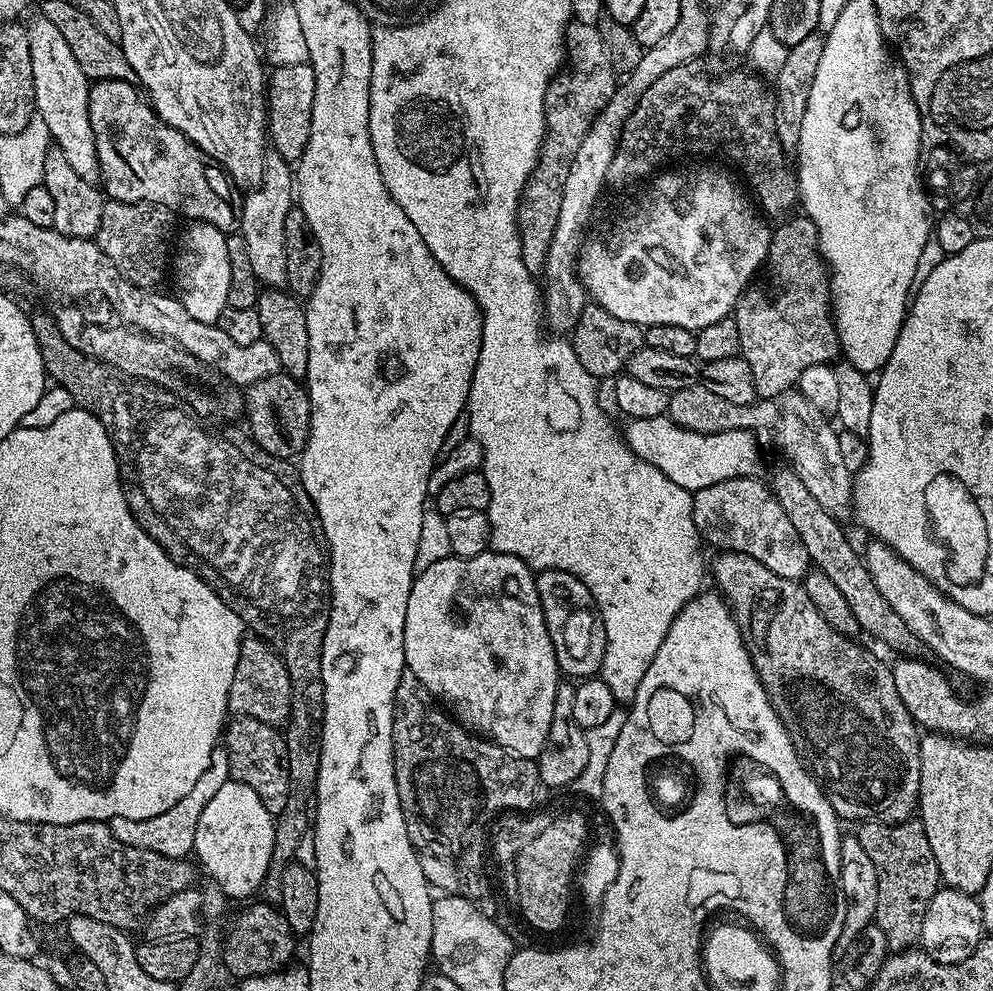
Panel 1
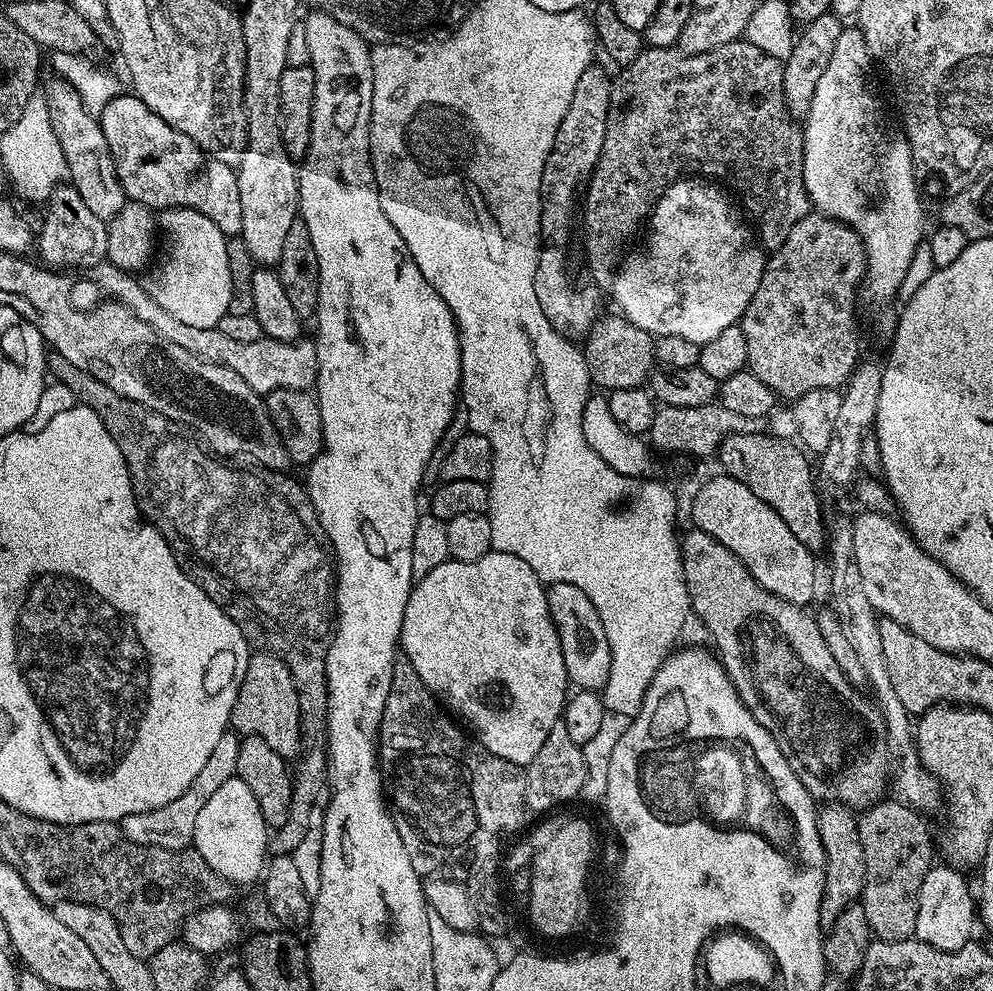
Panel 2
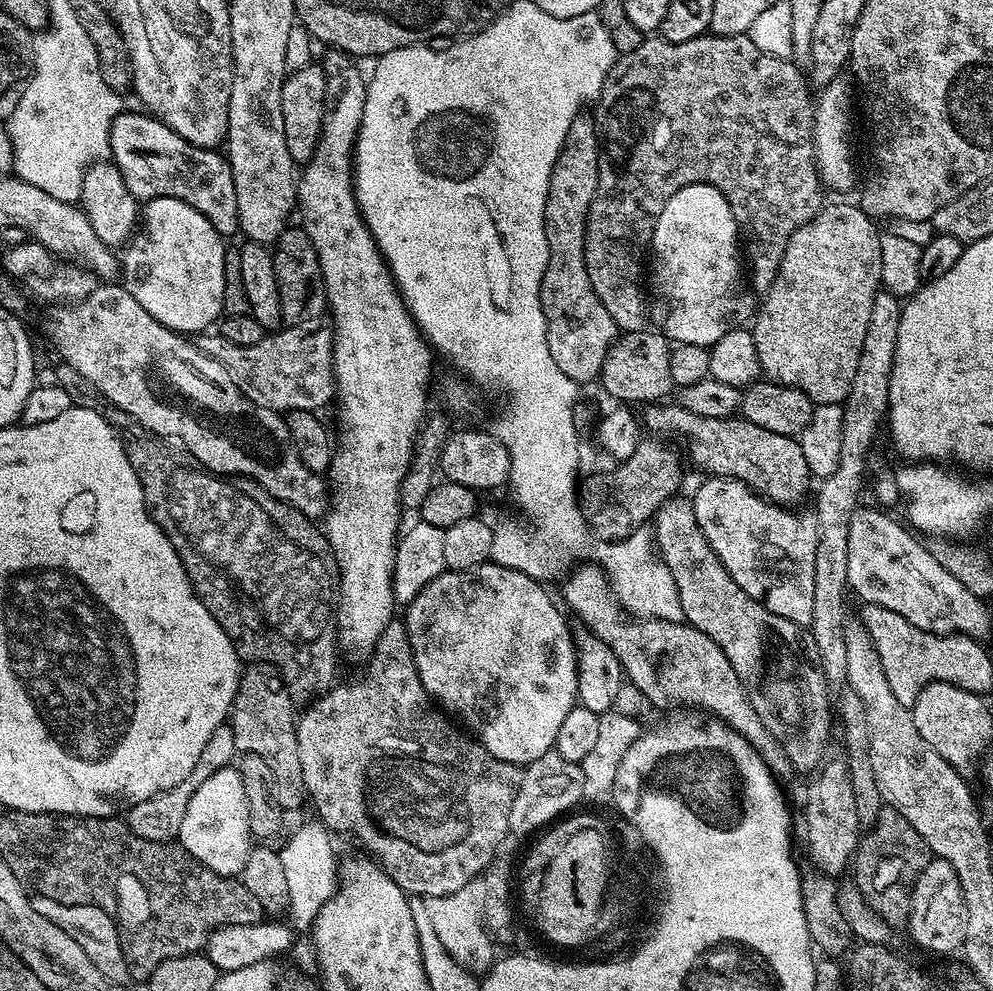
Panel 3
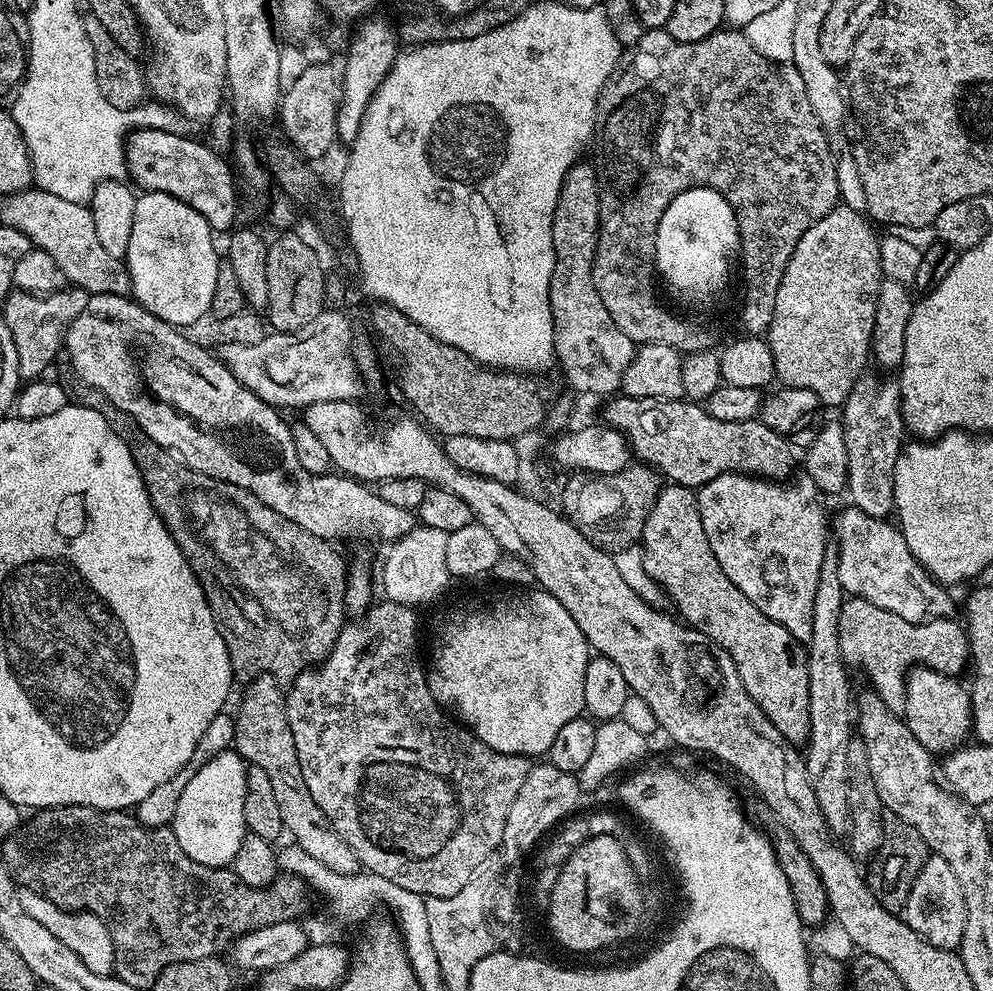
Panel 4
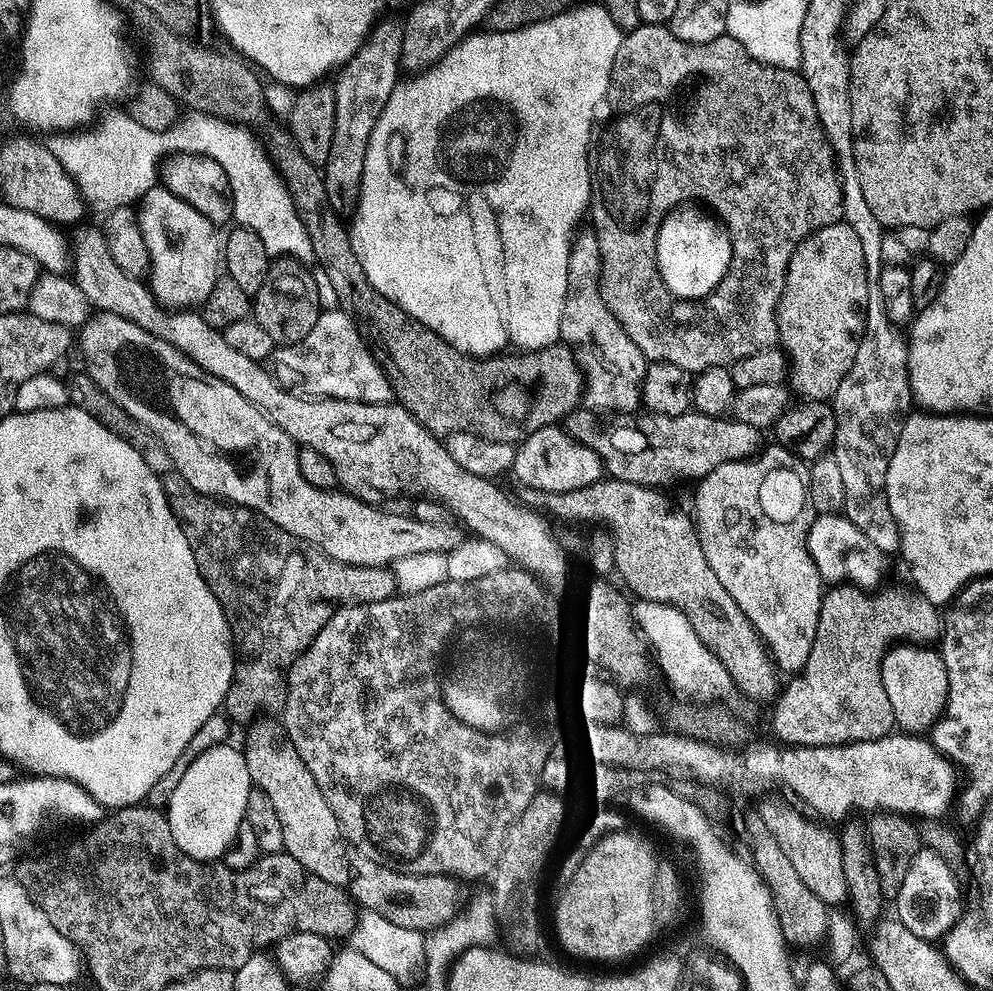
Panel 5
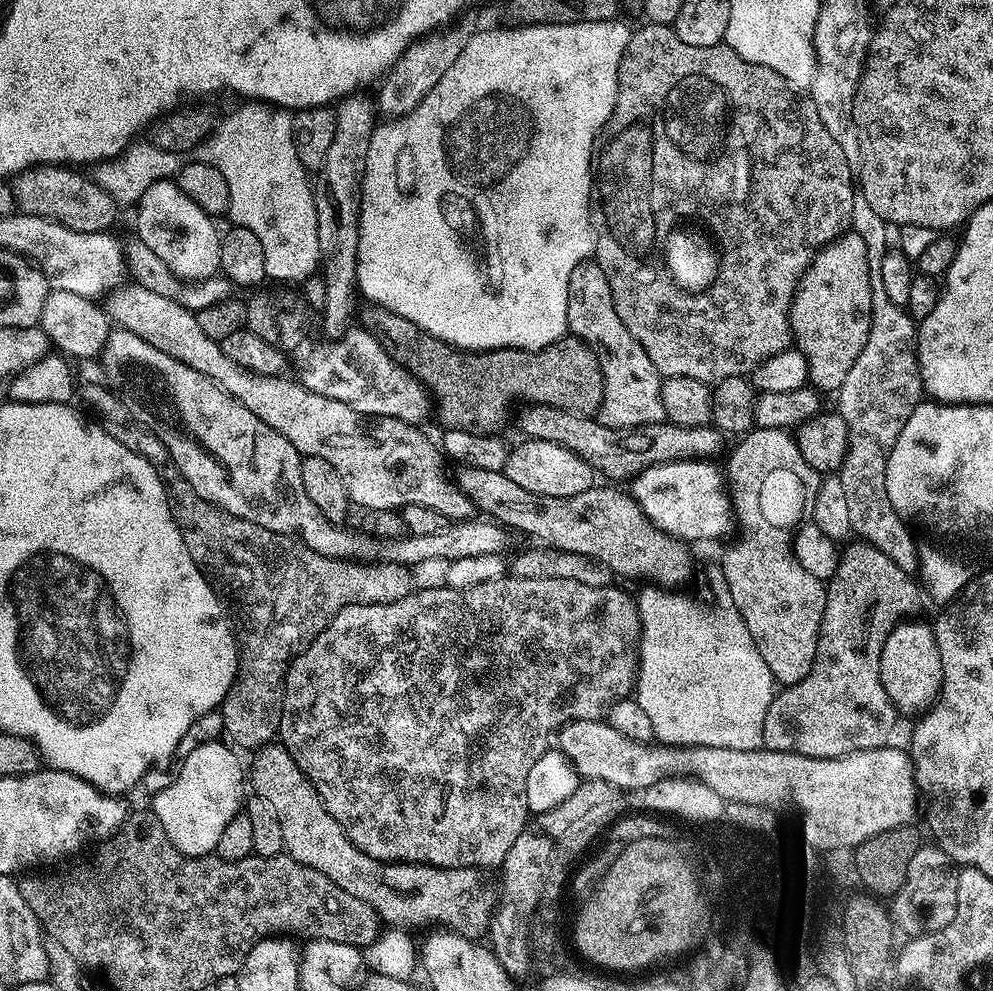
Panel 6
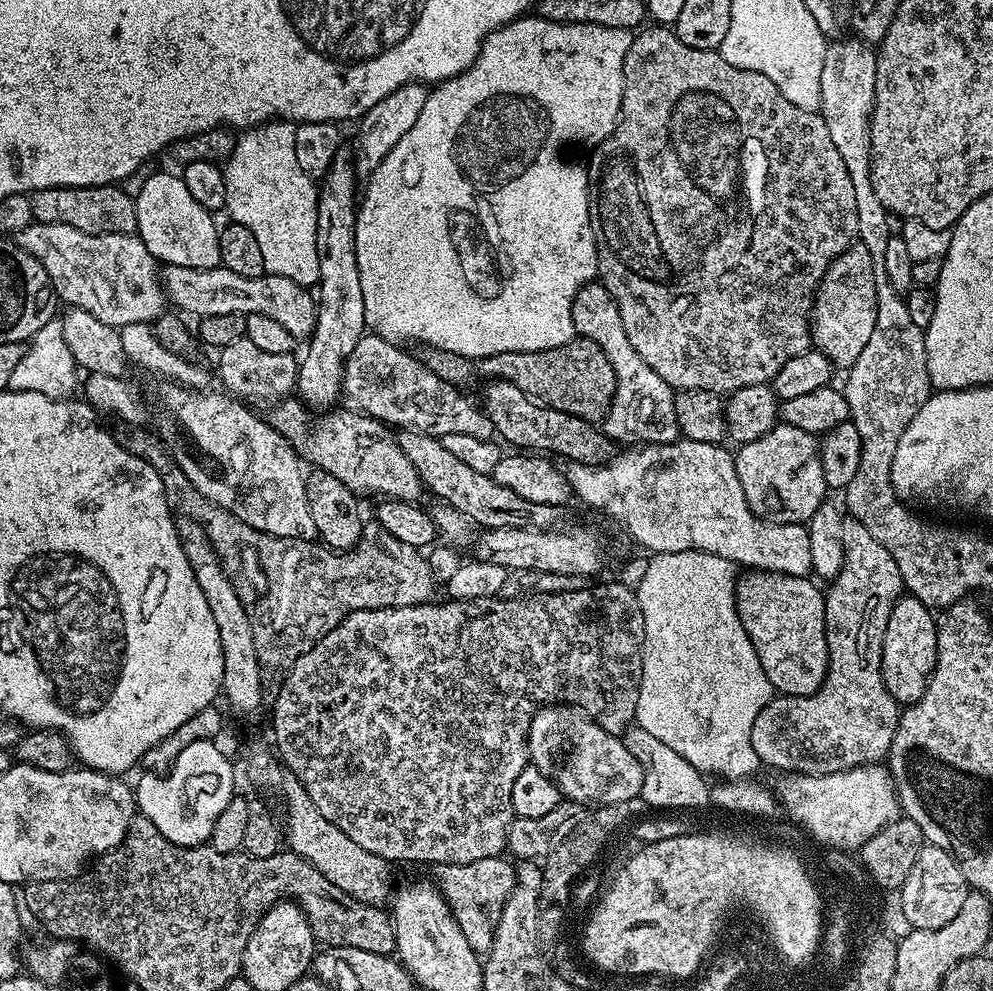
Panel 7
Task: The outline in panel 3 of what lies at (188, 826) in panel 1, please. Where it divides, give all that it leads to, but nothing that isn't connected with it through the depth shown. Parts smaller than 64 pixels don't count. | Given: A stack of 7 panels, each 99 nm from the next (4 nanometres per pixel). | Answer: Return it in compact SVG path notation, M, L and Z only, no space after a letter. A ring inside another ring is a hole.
M221 726L218 730L214 730L214 734L210 734L210 742L206 742L202 754L198 754L194 770L190 770L190 774L186 774L186 778L178 782L178 786L159 792L154 798L146 798L146 802L138 802L127 809L126 823L129 830L138 834L138 838L146 838L150 842L175 841L182 830L182 817L186 815L186 806L190 806L190 798L194 798L194 790L198 790L198 786L202 786L202 782L206 782L210 774L218 774L218 770L229 767L237 756L231 727Z

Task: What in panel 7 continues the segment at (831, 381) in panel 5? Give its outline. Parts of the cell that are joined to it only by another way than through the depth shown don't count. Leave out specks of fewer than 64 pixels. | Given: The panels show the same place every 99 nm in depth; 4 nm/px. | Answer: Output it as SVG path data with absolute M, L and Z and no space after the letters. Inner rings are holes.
M853 242L825 270L819 286L816 287L810 313L812 348L825 356L832 363L833 369L850 369L854 362L858 362L866 342L870 342L874 318L878 318L874 258L870 258L870 250L866 250L866 246Z

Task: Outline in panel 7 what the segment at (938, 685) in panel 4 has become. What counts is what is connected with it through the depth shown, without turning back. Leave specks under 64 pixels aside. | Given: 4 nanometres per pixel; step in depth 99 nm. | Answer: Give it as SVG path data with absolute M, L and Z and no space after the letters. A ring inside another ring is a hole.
M901 595L890 614L890 622L886 622L886 634L880 651L880 676L897 704L913 704L926 692L936 665L937 646L936 616L933 609L926 607L917 596Z

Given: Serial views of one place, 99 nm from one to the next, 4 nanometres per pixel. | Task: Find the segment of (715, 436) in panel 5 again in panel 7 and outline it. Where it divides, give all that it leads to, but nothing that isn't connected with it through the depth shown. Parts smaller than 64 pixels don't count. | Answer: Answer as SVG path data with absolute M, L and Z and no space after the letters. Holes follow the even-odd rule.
M492 378L484 388L484 417L492 424L492 431L505 445L513 444L513 449L527 450L532 454L551 454L553 457L565 456L565 461L574 464L603 464L614 455L613 441L604 435L597 425L582 418L574 418L562 410L547 408L542 402L527 396L509 380Z

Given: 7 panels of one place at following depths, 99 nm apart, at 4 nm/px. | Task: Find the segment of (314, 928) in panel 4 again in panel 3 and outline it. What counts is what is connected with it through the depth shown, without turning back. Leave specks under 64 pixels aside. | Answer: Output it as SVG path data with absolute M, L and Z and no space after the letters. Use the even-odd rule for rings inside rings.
M318 818L302 823L279 849L286 883L289 885L290 902L287 917L293 931L309 931L315 920L316 910L327 902L338 883L338 855L334 852L331 831Z

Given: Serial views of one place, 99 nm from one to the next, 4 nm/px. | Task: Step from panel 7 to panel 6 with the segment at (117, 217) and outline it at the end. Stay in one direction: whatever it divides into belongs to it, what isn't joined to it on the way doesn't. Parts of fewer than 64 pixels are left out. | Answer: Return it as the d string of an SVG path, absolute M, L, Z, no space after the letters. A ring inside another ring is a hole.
M37 163L16 172L10 187L16 208L29 216L41 216L79 232L107 232L116 220L116 199L97 184L91 175L83 176L75 167Z

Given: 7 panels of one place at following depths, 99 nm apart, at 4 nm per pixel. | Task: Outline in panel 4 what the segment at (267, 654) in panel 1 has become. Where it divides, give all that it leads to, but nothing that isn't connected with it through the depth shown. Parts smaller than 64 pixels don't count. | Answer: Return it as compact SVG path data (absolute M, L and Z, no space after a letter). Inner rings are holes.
M265 674L247 681L245 688L248 689L240 700L240 709L234 712L235 751L251 767L266 770L270 786L274 786L280 820L284 823L287 835L293 836L291 839L294 844L330 870L344 875L355 873L358 861L354 850L350 850L343 835L333 828L326 814L322 814L318 802L310 798L310 790L306 790L304 785L302 766L298 766L298 754L294 750L294 734L290 734L290 722L286 718L286 692L281 681Z

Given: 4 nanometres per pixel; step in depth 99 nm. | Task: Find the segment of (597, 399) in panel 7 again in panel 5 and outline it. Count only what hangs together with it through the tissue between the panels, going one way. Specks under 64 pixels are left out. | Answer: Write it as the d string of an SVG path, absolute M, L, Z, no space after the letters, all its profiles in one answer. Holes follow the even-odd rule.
M287 127L268 128L262 132L262 143L267 150L272 164L288 187L290 198L294 202L302 222L306 226L306 234L310 234L312 254L315 263L320 263L332 292L336 295L339 311L352 317L360 335L368 342L368 349L378 366L386 374L392 387L393 397L405 410L428 432L441 438L450 434L465 432L478 434L478 438L486 438L490 442L506 442L519 444L534 430L542 430L559 425L570 413L581 407L584 394L584 374L580 371L574 354L563 342L557 342L545 348L516 350L509 354L493 354L490 356L469 356L459 352L450 342L446 342L434 330L430 330L422 322L418 322L402 306L390 302L386 294L374 290L370 286L370 278L366 278L366 270L362 270L362 262L358 262L358 254L354 254L354 246L348 237L345 221L328 206L328 195L324 185L324 173L302 150L298 150L298 142L294 142L292 133Z

